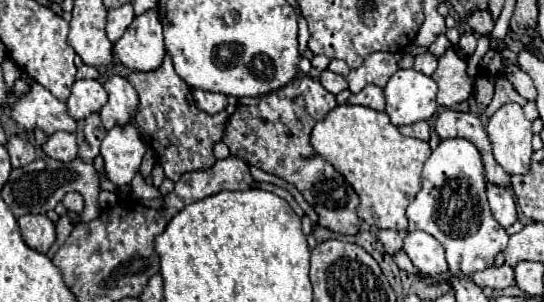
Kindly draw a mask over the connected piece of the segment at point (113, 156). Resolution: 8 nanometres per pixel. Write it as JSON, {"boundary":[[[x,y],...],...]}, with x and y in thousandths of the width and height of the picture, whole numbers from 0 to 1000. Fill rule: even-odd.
{"boundary":[[[246,411],[213,417],[188,464],[184,510],[195,530],[191,570],[199,596],[217,616],[221,636],[232,636],[239,623],[239,603],[257,556],[265,503],[268,483]]]}

